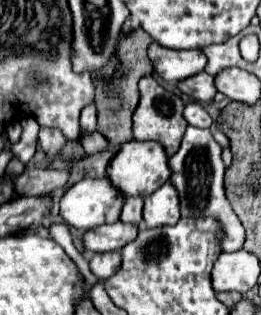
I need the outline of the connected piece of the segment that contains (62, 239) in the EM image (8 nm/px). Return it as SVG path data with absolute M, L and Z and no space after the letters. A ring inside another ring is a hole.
M54 223L50 226L50 236L58 243L66 254L76 263L80 273L91 285L99 283L98 278L90 271L89 262L84 258L73 245L72 236L69 232L69 227L66 224Z

